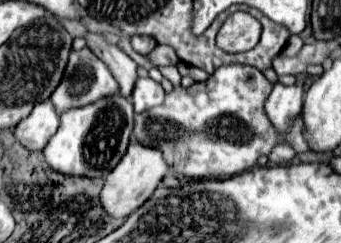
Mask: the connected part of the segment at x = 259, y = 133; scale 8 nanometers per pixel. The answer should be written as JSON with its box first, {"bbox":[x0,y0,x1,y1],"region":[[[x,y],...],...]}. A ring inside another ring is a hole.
{"bbox":[134,63,310,179],"region":[[[228,63],[218,67],[208,81],[194,83],[188,89],[180,85],[180,73],[168,73],[166,77],[174,83],[172,93],[166,93],[162,105],[134,117],[134,137],[160,149],[170,167],[178,169],[178,175],[198,179],[232,177],[254,167],[256,159],[270,155],[278,143],[290,143],[296,153],[310,151],[300,115],[292,119],[286,133],[272,127],[264,103],[274,85],[256,67]]]}

